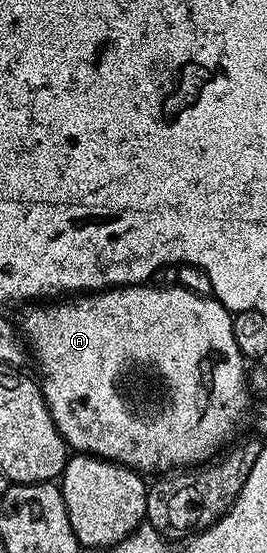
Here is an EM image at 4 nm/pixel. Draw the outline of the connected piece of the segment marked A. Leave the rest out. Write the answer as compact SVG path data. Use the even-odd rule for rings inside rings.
M138 284L115 286L108 290L73 296L68 300L53 300L48 304L33 304L26 310L29 311L19 321L19 330L27 343L32 361L33 358L37 361L37 370L41 373L41 395L45 397L45 403L51 412L51 420L70 451L91 454L94 458L106 458L108 462L130 466L132 470L150 476L156 470L173 472L178 468L199 467L216 459L234 441L233 433L245 418L251 390L247 385L247 369L245 370L247 359L239 352L239 344L235 344L233 314L216 298L187 292L178 285Z

